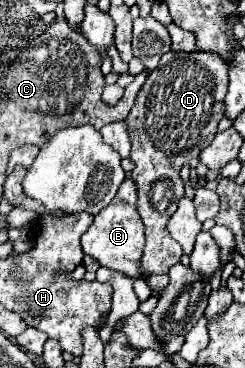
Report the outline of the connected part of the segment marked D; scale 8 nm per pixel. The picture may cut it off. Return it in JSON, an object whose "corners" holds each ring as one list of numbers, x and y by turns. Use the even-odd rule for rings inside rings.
{"corners":[[166,52,166,54,160,58,158,68,148,74,148,78,146,78,142,90,138,92,136,104,134,104,132,112,128,114,128,118,126,118,128,132,130,132,130,140,132,140,132,154,130,154,130,158,132,158,134,164,136,164,136,168,132,170,132,180,138,184,138,212,140,212,140,216,142,216,142,220,144,220,144,226,146,226,146,248,144,248,144,260,142,260,142,264,144,264,144,270,146,270,148,274,168,274,170,266,176,264,176,262,180,262,180,256,182,256,180,244,170,238,168,228,166,228,168,220,172,218,172,214,174,214,176,208,178,208,178,200,184,196,184,182,182,182,182,178,180,178,180,168,182,168,184,164,188,164,192,158,196,158,196,156,214,140,214,136,216,136,216,132,218,132,218,122,220,122,222,116,224,116,224,96,226,96,226,92,228,92,228,66,224,64,224,60,220,60,220,56,208,54,208,52,190,52,188,56,184,56,184,52]]}

